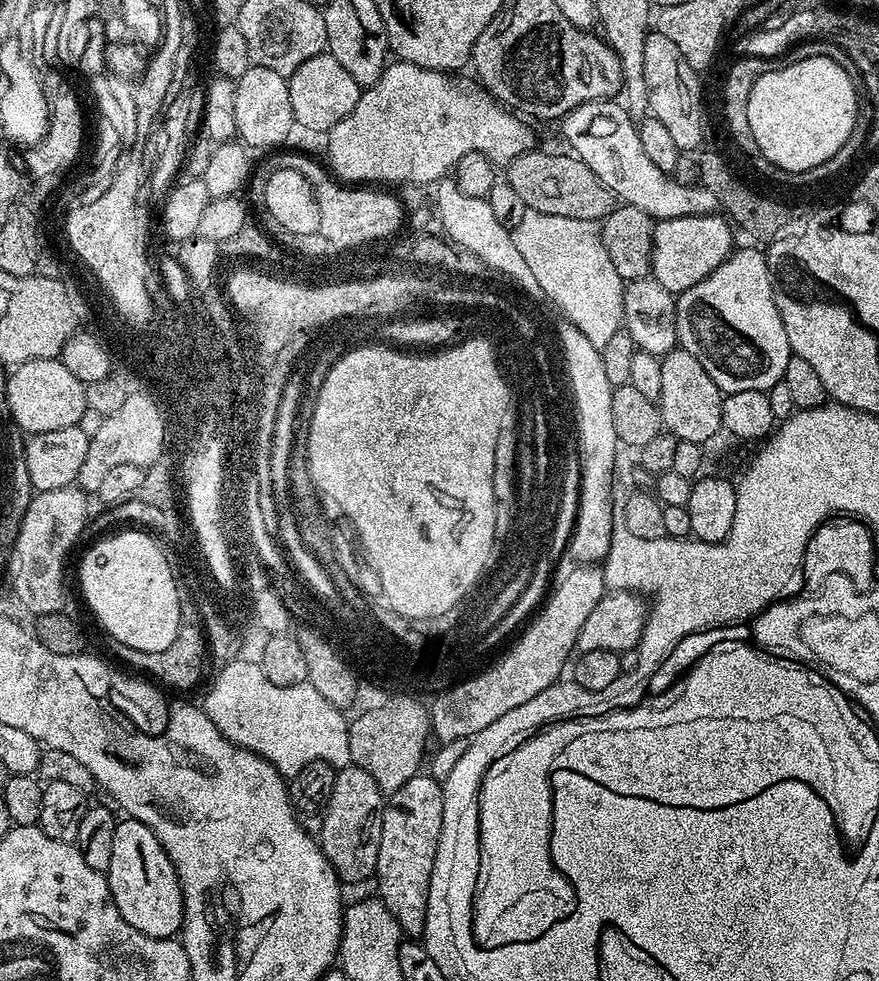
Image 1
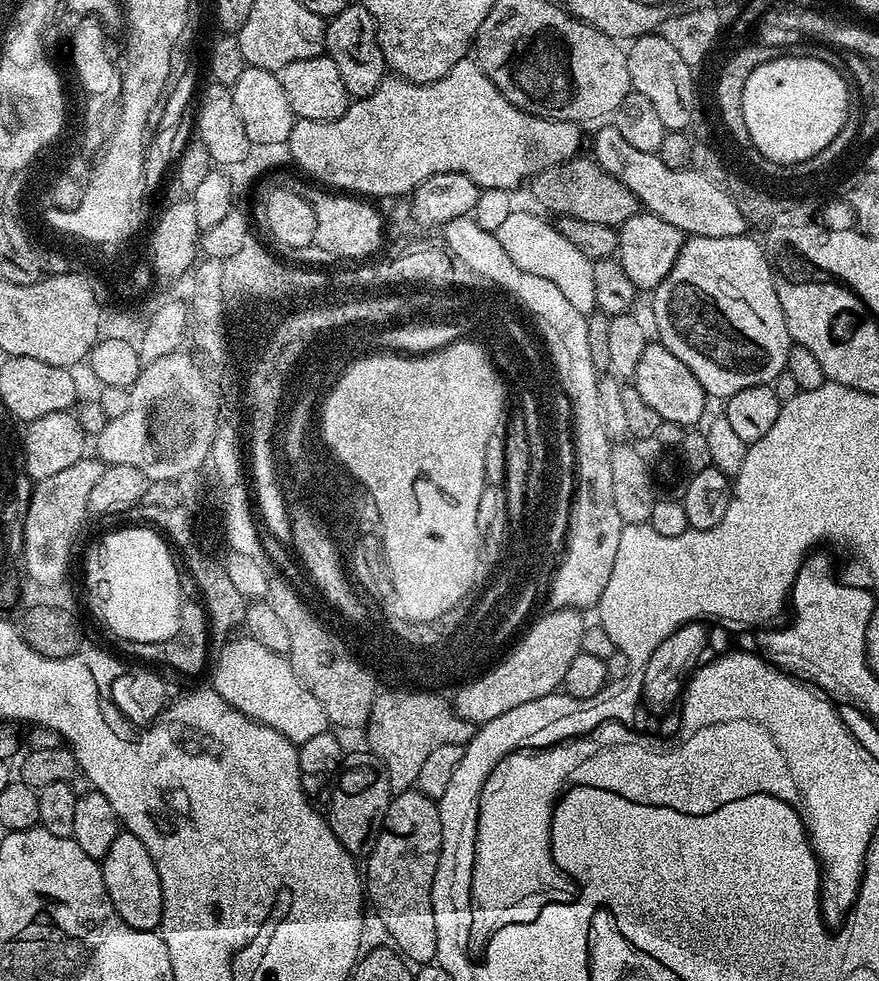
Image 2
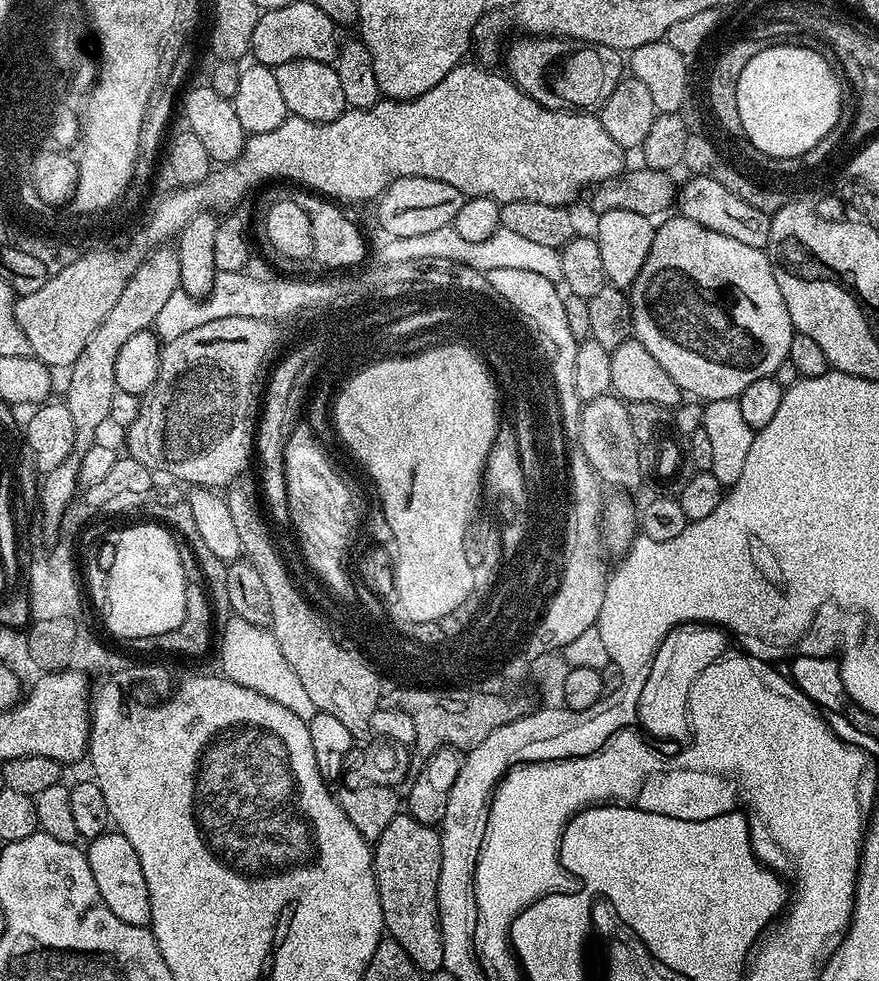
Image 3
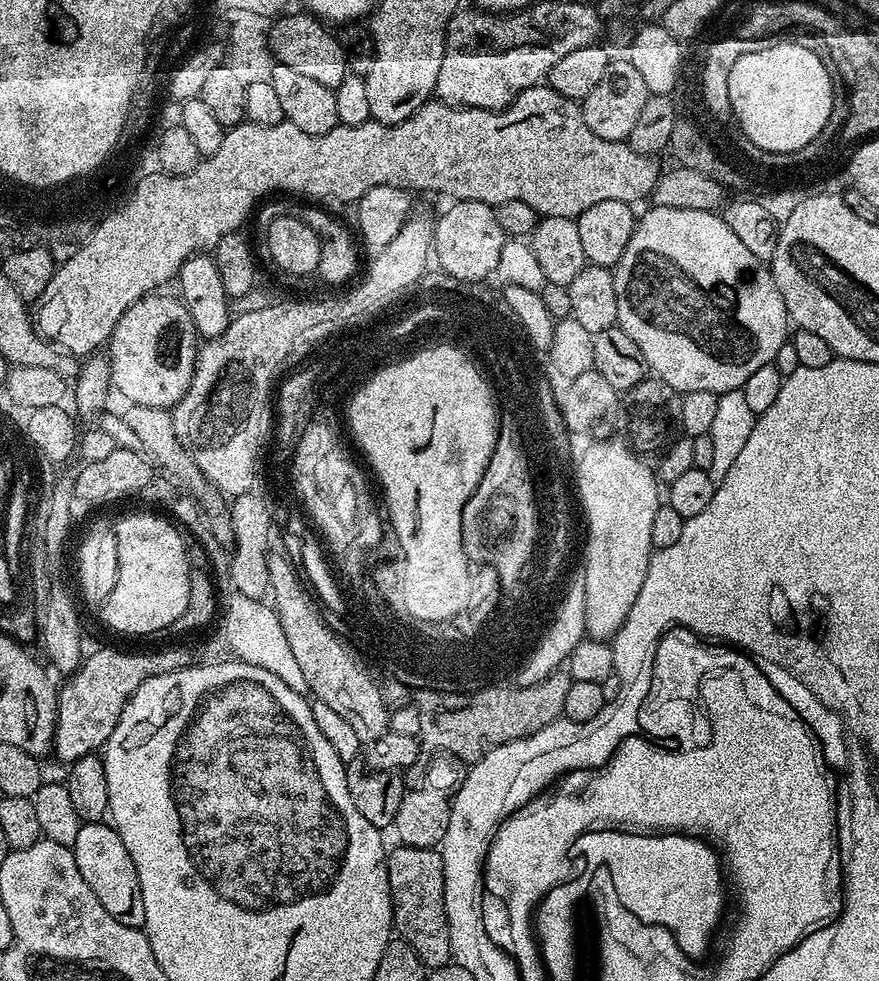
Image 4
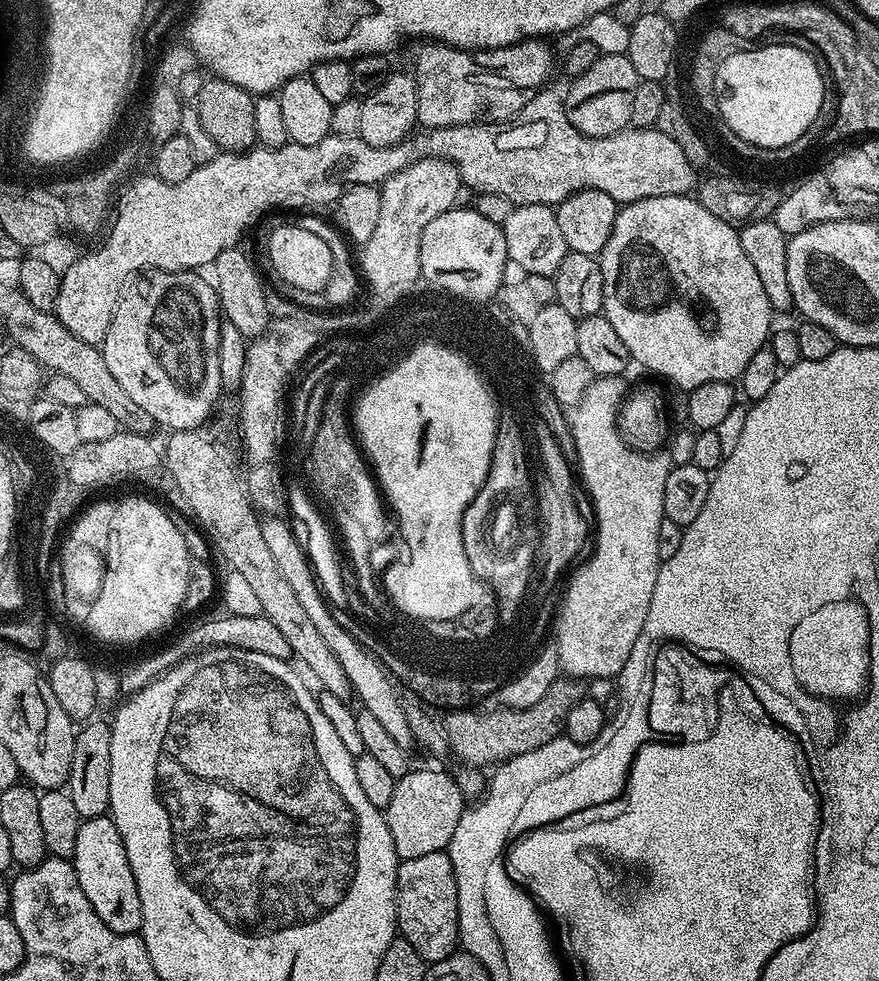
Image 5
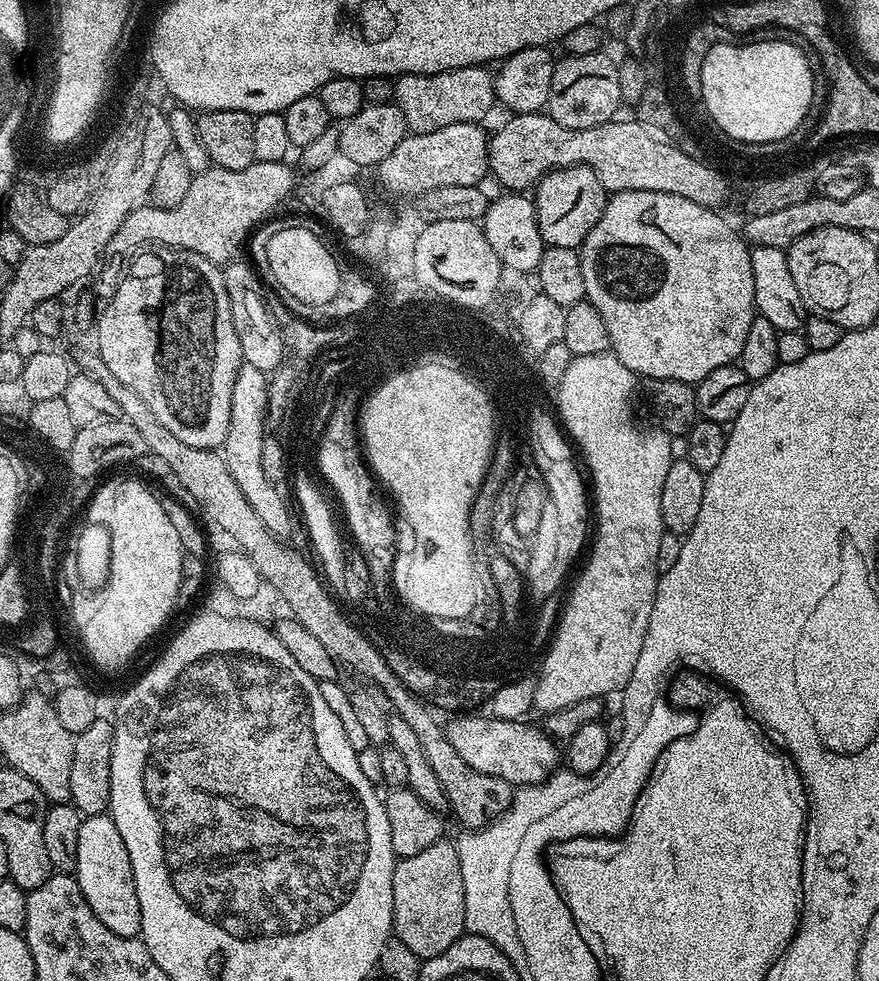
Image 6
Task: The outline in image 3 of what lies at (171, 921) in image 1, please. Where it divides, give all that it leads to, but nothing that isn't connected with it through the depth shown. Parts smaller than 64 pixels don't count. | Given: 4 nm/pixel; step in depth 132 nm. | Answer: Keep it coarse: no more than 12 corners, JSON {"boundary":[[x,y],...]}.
{"boundary":[[109,830],[87,841],[102,902],[130,926],[151,925],[134,846]]}

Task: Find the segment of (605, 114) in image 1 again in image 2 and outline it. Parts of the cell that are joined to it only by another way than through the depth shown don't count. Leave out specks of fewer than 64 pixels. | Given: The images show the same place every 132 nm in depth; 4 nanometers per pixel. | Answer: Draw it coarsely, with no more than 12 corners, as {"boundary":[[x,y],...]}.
{"boundary":[[614,126],[597,130],[602,170],[679,232],[749,231],[723,184],[666,166]]}

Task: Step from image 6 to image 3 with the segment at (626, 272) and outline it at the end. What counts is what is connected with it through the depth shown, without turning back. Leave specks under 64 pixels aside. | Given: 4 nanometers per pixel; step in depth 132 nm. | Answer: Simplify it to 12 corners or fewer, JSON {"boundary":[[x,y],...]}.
{"boundary":[[679,214],[627,293],[681,393],[737,399],[794,329],[765,249]]}

